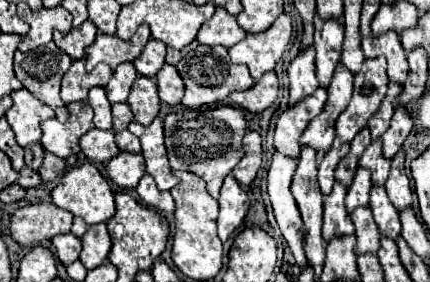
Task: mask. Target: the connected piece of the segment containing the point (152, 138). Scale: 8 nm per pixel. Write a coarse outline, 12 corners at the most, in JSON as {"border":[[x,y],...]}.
{"border":[[161,118],[149,126],[131,122],[141,140],[147,172],[159,190],[179,178],[171,172],[163,146]]}

